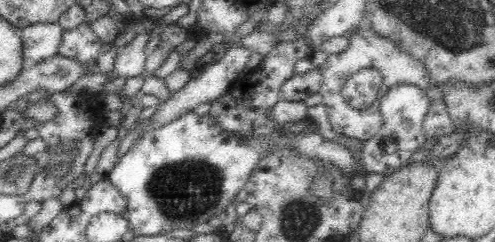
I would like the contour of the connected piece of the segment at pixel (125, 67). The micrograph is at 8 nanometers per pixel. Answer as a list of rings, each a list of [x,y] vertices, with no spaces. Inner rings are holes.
[[[138,33],[135,38],[124,46],[117,48],[114,69],[118,76],[132,79],[145,69],[147,60],[146,44],[149,35]]]

